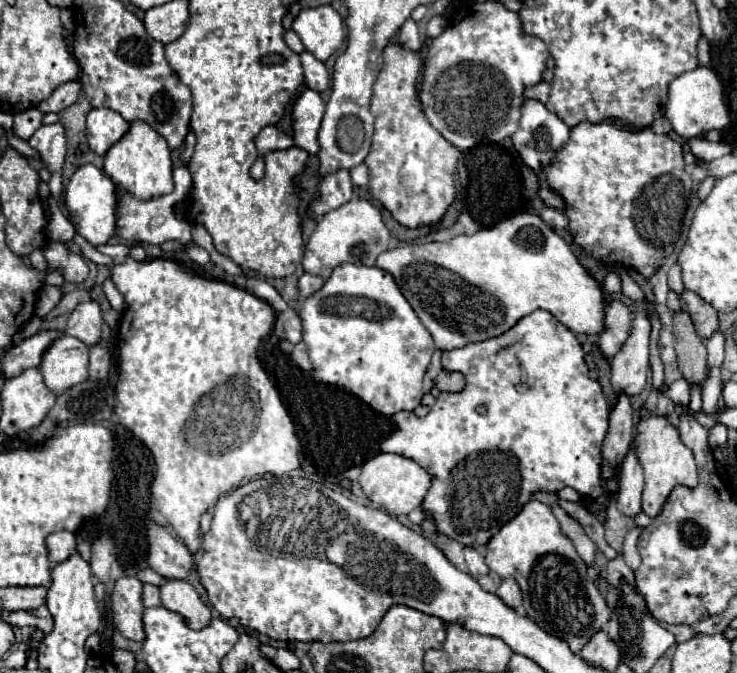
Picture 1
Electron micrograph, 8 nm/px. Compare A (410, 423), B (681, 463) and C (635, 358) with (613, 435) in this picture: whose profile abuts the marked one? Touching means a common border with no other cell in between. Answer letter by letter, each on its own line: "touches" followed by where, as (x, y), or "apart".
A: touches (600, 452)
B: touches (633, 434)
C: touches (624, 394)

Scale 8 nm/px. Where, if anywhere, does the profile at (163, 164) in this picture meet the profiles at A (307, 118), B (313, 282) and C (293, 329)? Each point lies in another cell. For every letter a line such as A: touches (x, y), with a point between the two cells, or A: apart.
A: apart
B: apart
C: apart

